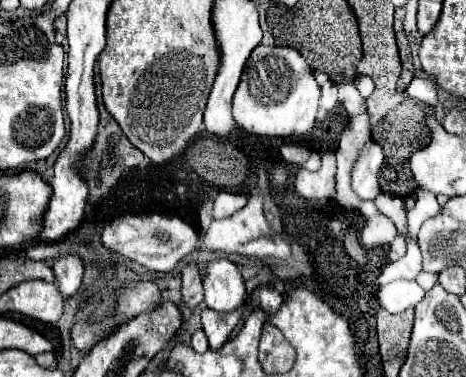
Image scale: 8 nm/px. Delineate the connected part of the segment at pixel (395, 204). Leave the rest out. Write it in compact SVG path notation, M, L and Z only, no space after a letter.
M379 194L379 198L375 198L375 204L385 216L389 216L395 222L399 234L405 238L407 236L407 220L405 220L405 210L403 210L401 198Z

